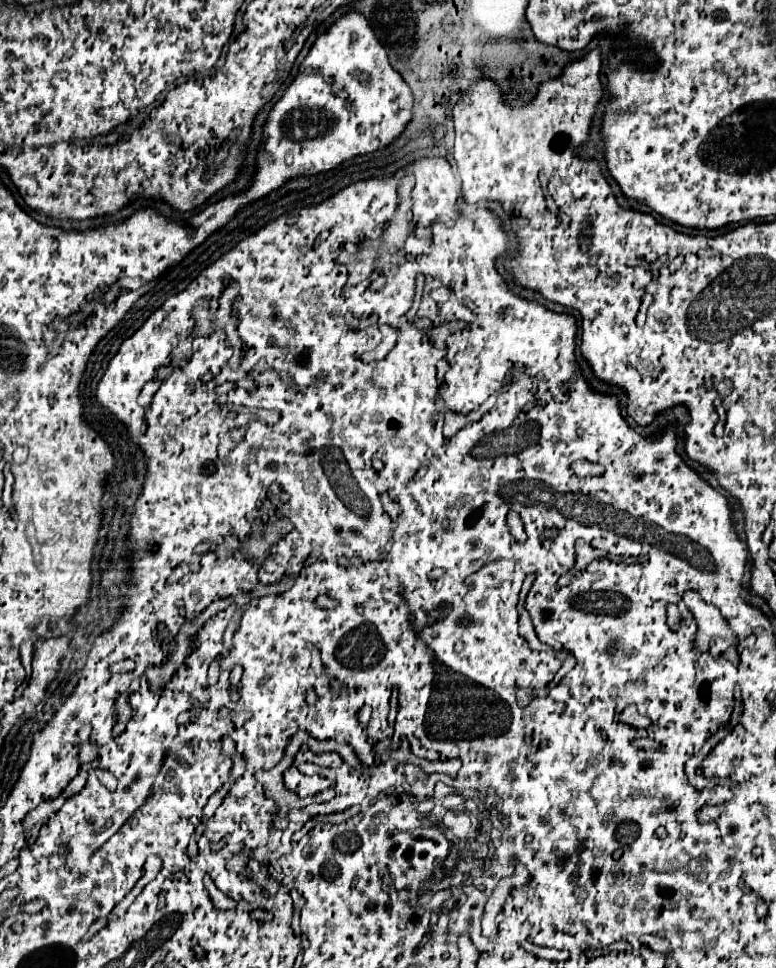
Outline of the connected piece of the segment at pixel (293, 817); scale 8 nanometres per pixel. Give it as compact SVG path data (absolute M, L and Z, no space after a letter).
M303 808L300 811L288 811L287 817L288 826L303 826L311 818L311 815L306 813L305 808Z

